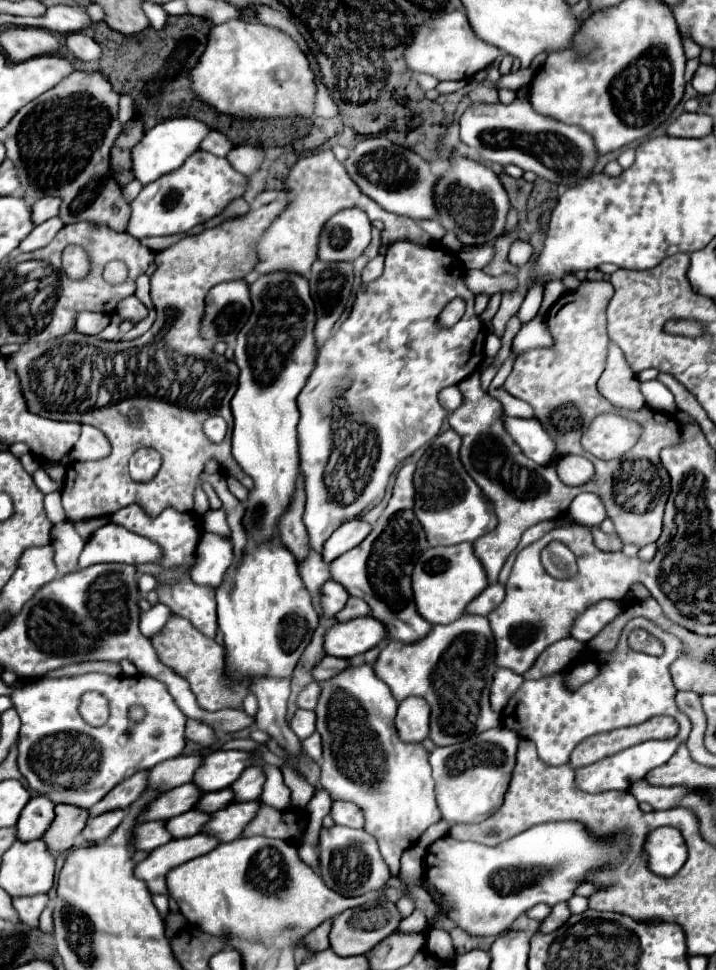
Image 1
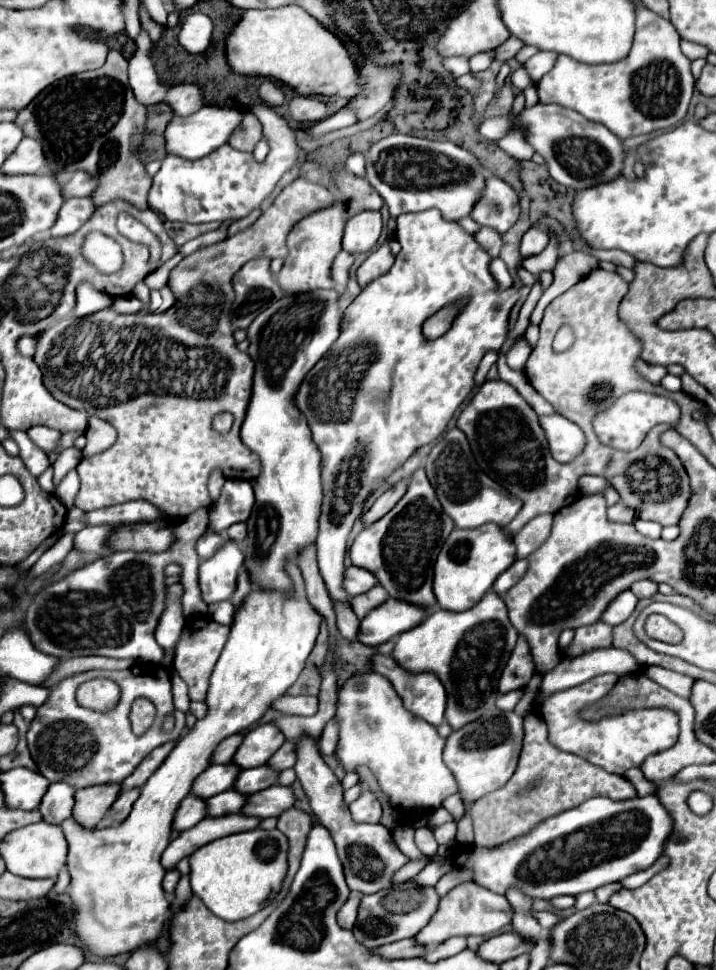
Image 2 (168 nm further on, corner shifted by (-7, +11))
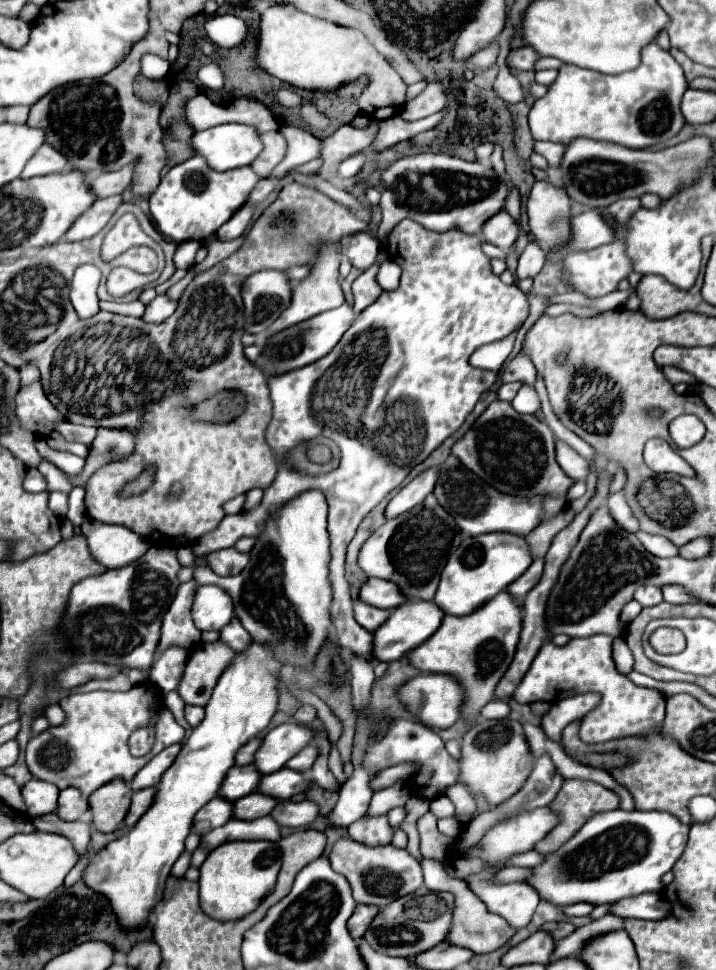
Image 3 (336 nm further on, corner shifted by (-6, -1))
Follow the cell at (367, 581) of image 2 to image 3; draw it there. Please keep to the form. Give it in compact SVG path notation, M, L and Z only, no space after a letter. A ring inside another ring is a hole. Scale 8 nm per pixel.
M369 578L361 592L359 598L371 606L377 608L397 608L401 606L403 600L403 592L399 592L399 588L395 588L395 584L391 584L391 580L381 580L381 578Z

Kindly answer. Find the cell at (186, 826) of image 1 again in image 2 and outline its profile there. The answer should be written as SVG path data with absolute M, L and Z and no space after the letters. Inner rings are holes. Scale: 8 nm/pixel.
M226 790L226 792L216 794L208 800L208 814L210 816L224 816L224 814L240 812L244 802L246 802L244 794L240 794L236 790Z

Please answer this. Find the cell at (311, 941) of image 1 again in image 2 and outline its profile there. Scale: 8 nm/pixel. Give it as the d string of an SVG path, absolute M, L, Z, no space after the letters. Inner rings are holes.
M358 892L358 896L350 896L350 898L346 900L346 904L340 908L340 912L338 912L338 916L336 916L336 920L338 920L340 928L350 930L350 928L354 926L354 920L356 920L356 910L358 910L360 898L362 898L362 894Z

